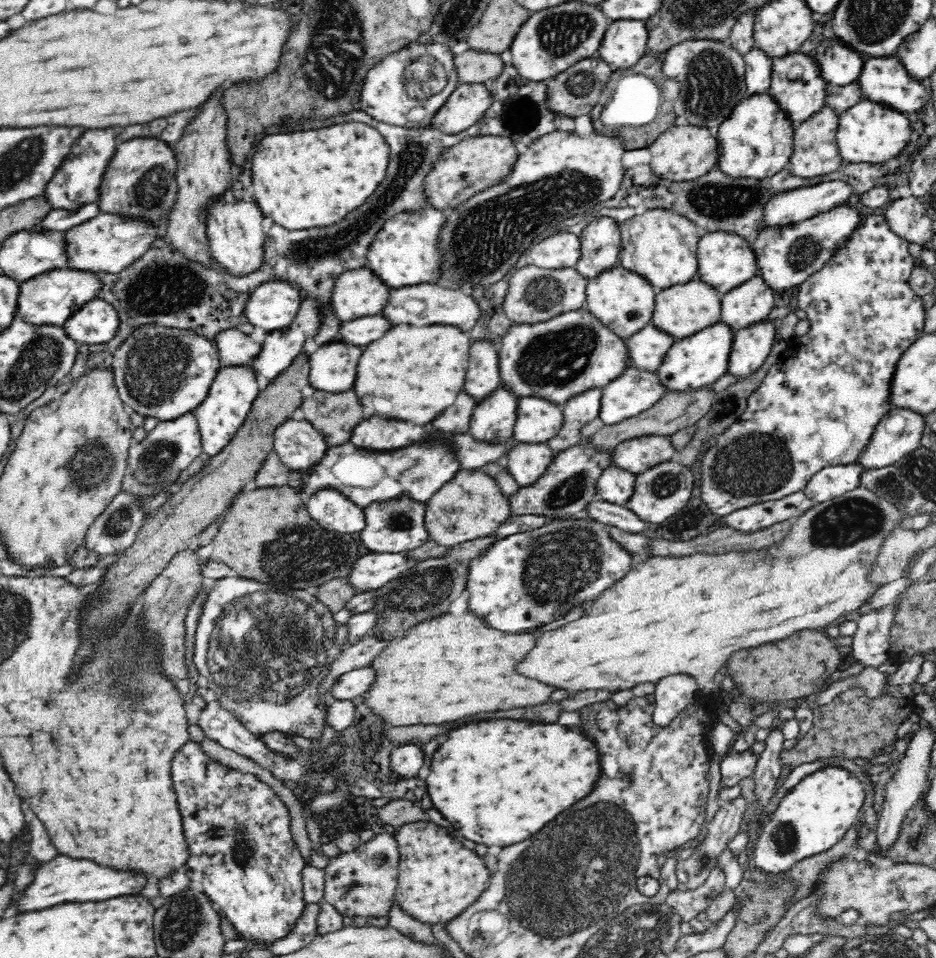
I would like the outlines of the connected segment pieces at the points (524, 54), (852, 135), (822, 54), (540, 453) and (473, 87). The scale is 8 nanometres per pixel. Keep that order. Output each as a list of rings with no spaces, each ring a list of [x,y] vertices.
[[[583,2],[553,6],[532,14],[530,18],[532,20],[528,20],[528,24],[516,36],[510,52],[514,54],[512,62],[520,76],[533,82],[545,82],[570,69],[580,60],[597,56],[604,34],[613,21],[604,14],[600,5],[590,6]]]
[[[864,99],[840,115],[839,150],[845,163],[886,165],[895,161],[907,149],[913,138],[911,118],[894,110],[888,103]]]
[[[836,36],[820,42],[814,55],[823,66],[823,75],[828,84],[840,86],[856,83],[868,59],[864,53],[849,47]]]
[[[518,443],[506,457],[508,472],[521,487],[532,486],[554,458],[547,443]]]
[[[486,83],[460,84],[438,109],[431,124],[443,134],[459,134],[472,126],[492,104]]]

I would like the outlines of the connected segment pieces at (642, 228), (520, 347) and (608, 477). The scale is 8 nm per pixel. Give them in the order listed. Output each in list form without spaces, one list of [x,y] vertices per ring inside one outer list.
[[[652,209],[641,216],[635,215],[630,220],[620,223],[622,235],[621,266],[644,276],[656,290],[665,290],[697,279],[699,274],[697,250],[700,236],[696,227],[688,218],[663,209]]]
[[[585,307],[542,322],[513,324],[498,349],[501,386],[519,397],[540,395],[562,404],[592,387],[605,387],[634,367],[626,340]]]
[[[616,464],[609,466],[600,476],[596,486],[596,493],[599,496],[595,500],[626,505],[634,496],[636,478],[638,478],[637,474],[628,472]]]

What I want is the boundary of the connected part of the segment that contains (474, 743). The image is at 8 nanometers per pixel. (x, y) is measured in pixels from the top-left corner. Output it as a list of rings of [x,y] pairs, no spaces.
[[[494,718],[494,720],[482,720],[482,722],[470,722],[454,732],[448,734],[448,740],[439,747],[432,756],[430,773],[426,777],[426,784],[430,799],[436,805],[436,808],[442,812],[444,817],[448,818],[462,836],[478,842],[478,844],[486,844],[486,846],[510,846],[516,842],[522,842],[526,838],[530,838],[532,834],[536,834],[540,828],[544,828],[548,822],[552,822],[560,812],[572,808],[576,802],[584,800],[598,784],[598,780],[602,778],[602,764],[600,764],[600,750],[595,742],[588,740],[586,734],[578,734],[574,730],[570,730],[568,726],[562,724],[540,724],[540,722],[530,722],[530,720],[514,720],[514,718]]]

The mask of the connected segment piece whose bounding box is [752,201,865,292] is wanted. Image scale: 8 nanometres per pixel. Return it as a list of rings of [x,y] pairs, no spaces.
[[[853,201],[834,206],[832,210],[809,220],[784,226],[761,229],[752,247],[760,274],[775,292],[791,291],[807,282],[812,274],[824,269],[832,256],[851,241],[852,234],[863,225],[862,210],[851,206]]]

